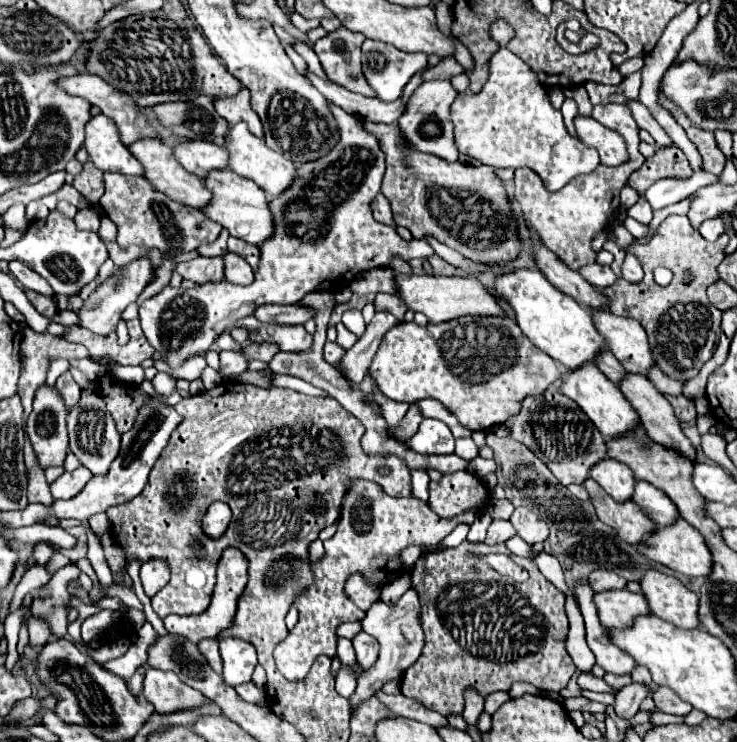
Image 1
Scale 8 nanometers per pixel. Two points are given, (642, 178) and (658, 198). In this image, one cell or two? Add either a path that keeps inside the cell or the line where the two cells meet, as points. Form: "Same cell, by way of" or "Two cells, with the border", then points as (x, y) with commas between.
Two cells, with the border (644, 195), (644, 192), (658, 180), (663, 180), (664, 178), (688, 179), (694, 172)

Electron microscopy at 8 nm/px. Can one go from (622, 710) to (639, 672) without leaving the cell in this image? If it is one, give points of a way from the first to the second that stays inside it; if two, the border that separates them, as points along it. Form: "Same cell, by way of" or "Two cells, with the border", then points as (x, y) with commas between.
Two cells, with the border (632, 682), (635, 682), (636, 684), (643, 684), (643, 687), (649, 688), (652, 692)

